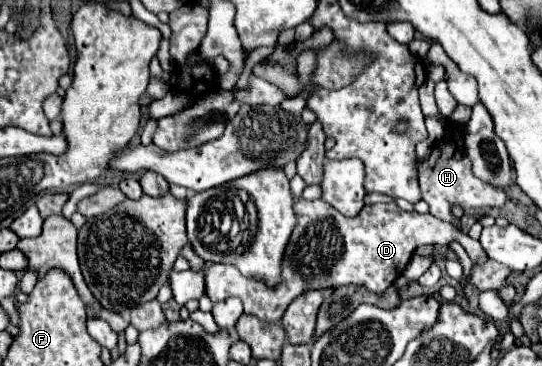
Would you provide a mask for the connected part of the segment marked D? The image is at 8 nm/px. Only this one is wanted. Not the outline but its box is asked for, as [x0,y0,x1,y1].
[206,198,488,322]

